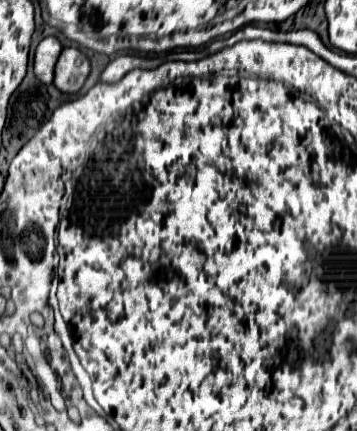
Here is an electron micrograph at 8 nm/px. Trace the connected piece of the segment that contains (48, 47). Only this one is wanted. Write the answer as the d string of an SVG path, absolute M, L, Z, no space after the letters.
M48 36L38 44L36 56L34 56L34 72L40 82L52 84L54 66L58 62L58 56L62 54L62 50L64 50L64 46L60 44L60 40L56 36Z

